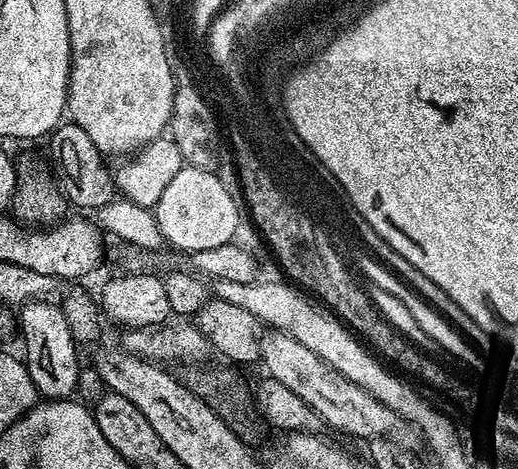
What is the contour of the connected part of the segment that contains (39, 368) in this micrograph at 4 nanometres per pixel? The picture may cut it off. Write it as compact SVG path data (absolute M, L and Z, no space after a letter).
M54 301L22 303L17 310L17 330L20 335L23 333L22 353L36 395L43 400L70 399L75 393L81 361L78 354L80 351L69 332L62 305Z

